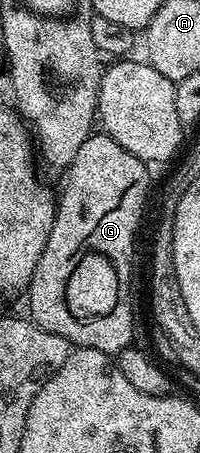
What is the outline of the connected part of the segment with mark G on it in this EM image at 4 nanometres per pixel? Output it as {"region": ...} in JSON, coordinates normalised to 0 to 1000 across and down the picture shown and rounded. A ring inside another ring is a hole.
{"region":[[[465,296],[430,305],[430,313],[410,313],[410,322],[390,322],[390,340],[370,340],[360,360],[340,364],[330,373],[330,386],[340,391],[320,397],[320,417],[305,419],[300,433],[290,424],[290,448],[280,455],[280,481],[270,486],[270,499],[250,508],[250,525],[230,530],[230,552],[210,552],[210,570],[190,570],[190,587],[170,596],[170,614],[140,625],[140,640],[130,647],[130,660],[140,660],[140,689],[160,713],[185,715],[210,728],[230,728],[250,737],[290,737],[310,746],[340,751],[345,762],[380,768],[465,768],[495,777],[535,777],[545,781],[595,781],[615,768],[665,766],[670,751],[660,740],[675,737],[680,724],[660,717],[660,554],[680,547],[680,510],[700,503],[700,475],[720,468],[720,448],[740,442],[740,415],[750,415],[750,400],[735,393],[725,355],[670,349],[670,340],[650,340],[650,331],[610,331],[610,322],[590,322],[590,313],[570,313],[570,305],[550,305],[535,296]]]}

